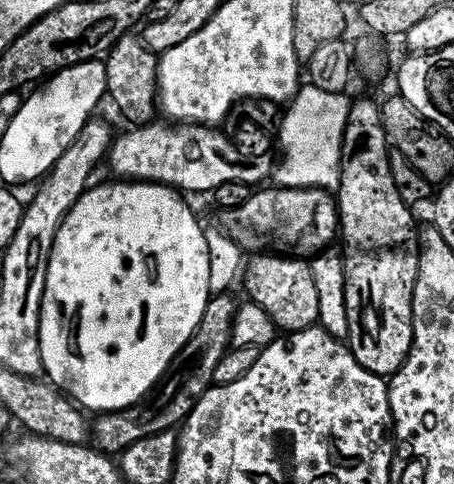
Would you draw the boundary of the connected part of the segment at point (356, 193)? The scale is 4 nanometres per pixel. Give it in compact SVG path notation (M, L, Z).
M353 98L349 107L349 118L345 124L345 130L341 136L341 158L340 158L340 178L335 189L335 201L337 217L339 219L339 242L345 245L343 257L345 259L345 303L347 304L347 324L349 325L349 336L347 339L347 349L349 353L367 368L367 372L375 372L382 376L392 376L400 370L405 363L405 357L409 354L409 349L413 347L413 289L417 279L417 235L418 231L413 230L413 214L411 206L404 202L399 196L399 189L395 186L395 179L392 176L391 164L388 162L389 141L385 139L385 133L381 127L381 112L376 101L369 98Z

